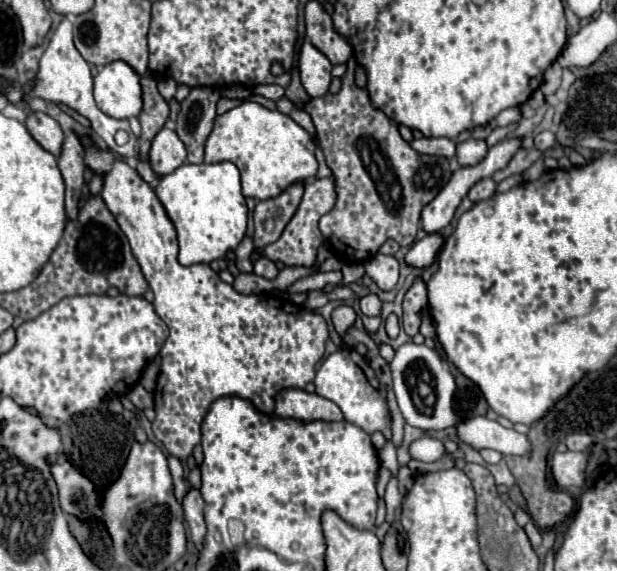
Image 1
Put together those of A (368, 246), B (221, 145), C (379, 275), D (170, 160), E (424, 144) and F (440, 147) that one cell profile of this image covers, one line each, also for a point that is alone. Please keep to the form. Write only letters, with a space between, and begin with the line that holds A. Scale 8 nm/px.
A
B
C
D
E F

